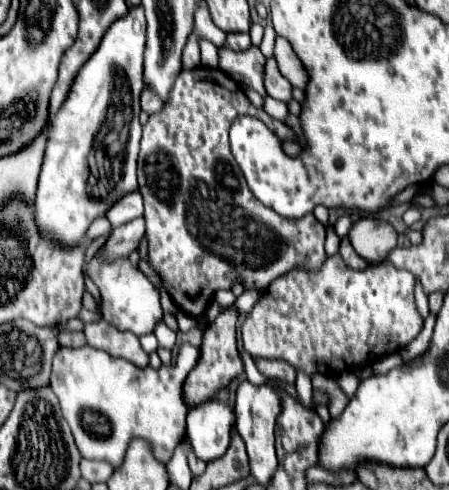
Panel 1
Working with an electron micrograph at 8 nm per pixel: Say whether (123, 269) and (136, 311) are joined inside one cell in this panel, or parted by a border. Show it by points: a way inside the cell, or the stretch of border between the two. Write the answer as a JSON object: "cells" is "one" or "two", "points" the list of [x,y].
{"cells":"one","points":[[134,290]]}

